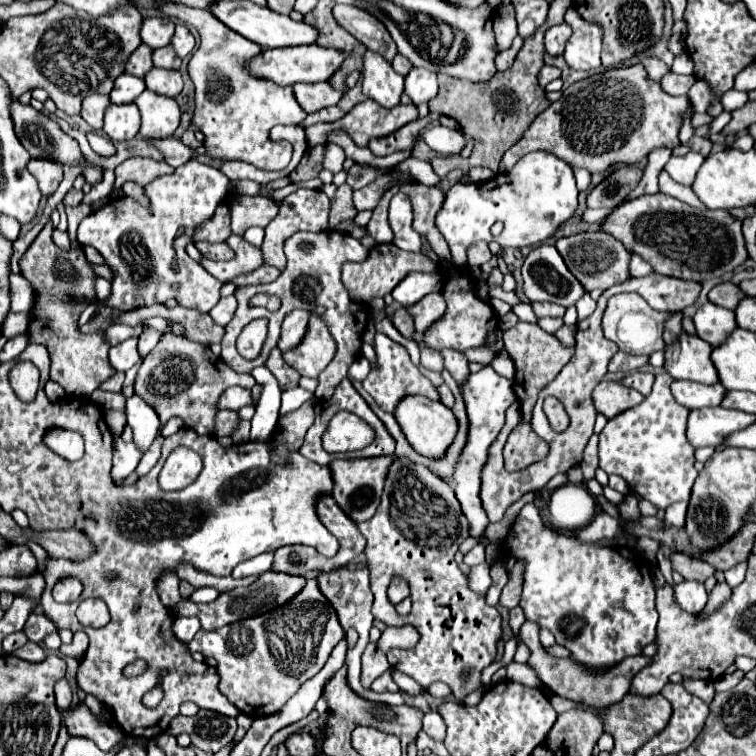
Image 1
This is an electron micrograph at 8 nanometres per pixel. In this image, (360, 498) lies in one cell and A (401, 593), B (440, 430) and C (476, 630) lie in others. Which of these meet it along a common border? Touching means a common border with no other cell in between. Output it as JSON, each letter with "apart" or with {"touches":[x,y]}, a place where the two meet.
{"A":"apart","B":"apart","C":{"touches":[380,494]}}

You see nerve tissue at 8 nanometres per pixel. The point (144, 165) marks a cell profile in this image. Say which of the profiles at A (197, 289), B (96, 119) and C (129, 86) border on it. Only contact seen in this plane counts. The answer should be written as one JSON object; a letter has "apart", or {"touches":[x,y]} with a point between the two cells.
{"A":{"touches":[158,176]},"B":"apart","C":"apart"}

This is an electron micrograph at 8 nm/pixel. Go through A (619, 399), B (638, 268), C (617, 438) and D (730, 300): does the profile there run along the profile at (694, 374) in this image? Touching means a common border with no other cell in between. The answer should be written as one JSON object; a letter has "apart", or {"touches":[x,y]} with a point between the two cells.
{"A":"apart","B":"apart","C":{"touches":[669,375]},"D":"apart"}

